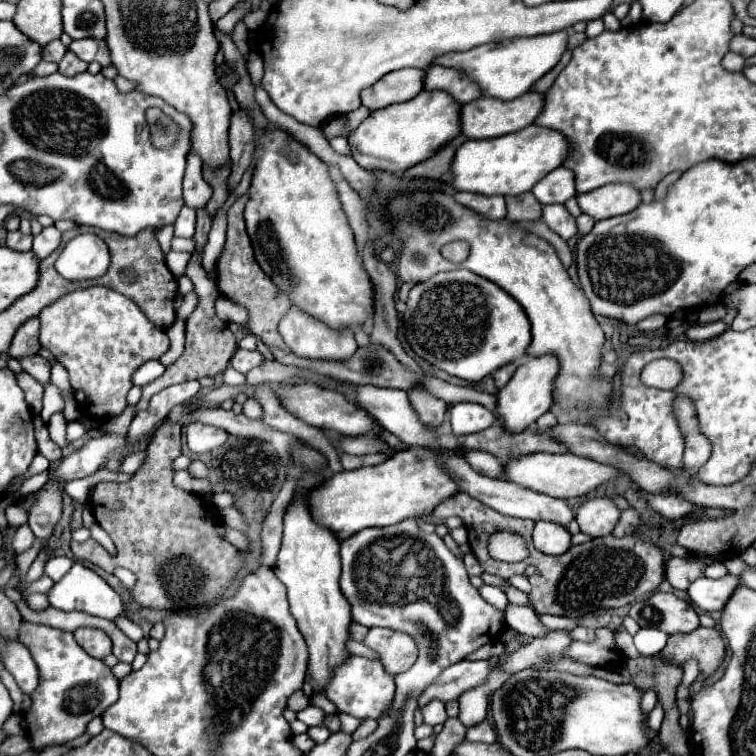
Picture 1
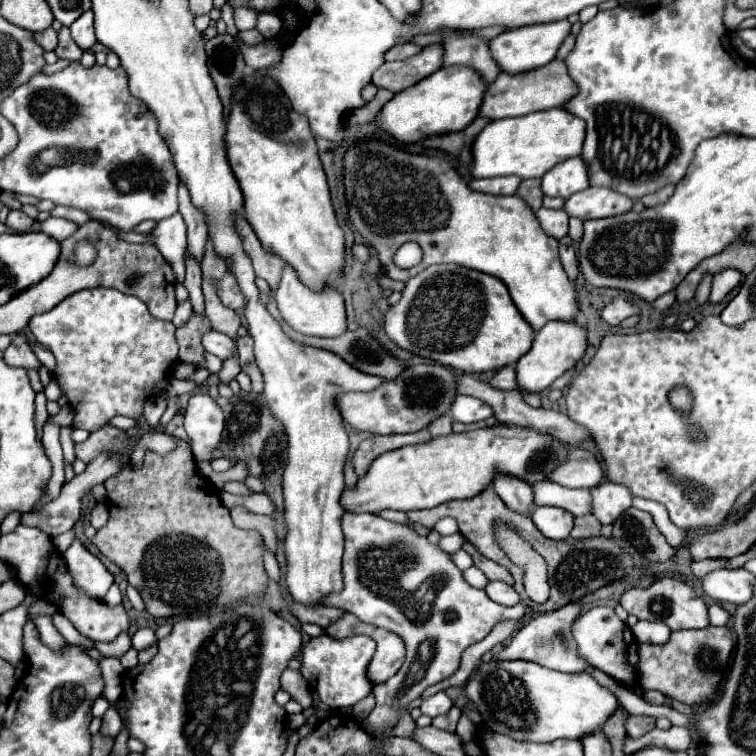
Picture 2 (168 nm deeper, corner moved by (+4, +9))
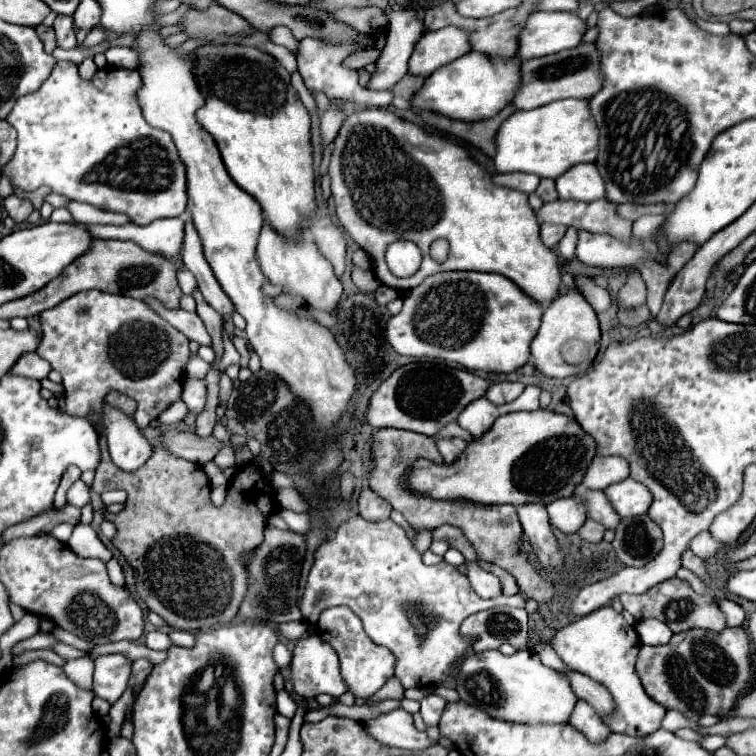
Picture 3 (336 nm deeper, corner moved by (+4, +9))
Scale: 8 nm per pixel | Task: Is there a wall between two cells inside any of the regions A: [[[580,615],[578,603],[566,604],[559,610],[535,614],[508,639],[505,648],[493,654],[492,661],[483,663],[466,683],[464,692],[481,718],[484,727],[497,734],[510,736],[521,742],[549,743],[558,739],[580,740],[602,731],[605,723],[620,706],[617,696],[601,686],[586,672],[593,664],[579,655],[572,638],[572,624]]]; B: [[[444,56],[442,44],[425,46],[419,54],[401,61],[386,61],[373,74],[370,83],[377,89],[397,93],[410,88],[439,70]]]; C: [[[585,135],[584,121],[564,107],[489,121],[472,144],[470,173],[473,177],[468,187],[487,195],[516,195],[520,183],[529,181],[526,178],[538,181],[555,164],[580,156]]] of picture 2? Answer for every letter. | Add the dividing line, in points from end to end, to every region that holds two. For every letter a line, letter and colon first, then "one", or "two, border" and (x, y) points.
A: two, border (492, 661), (524, 659), (535, 661), (540, 665), (558, 671), (585, 671)
B: one
C: two, border (472, 179), (516, 175), (524, 180)

